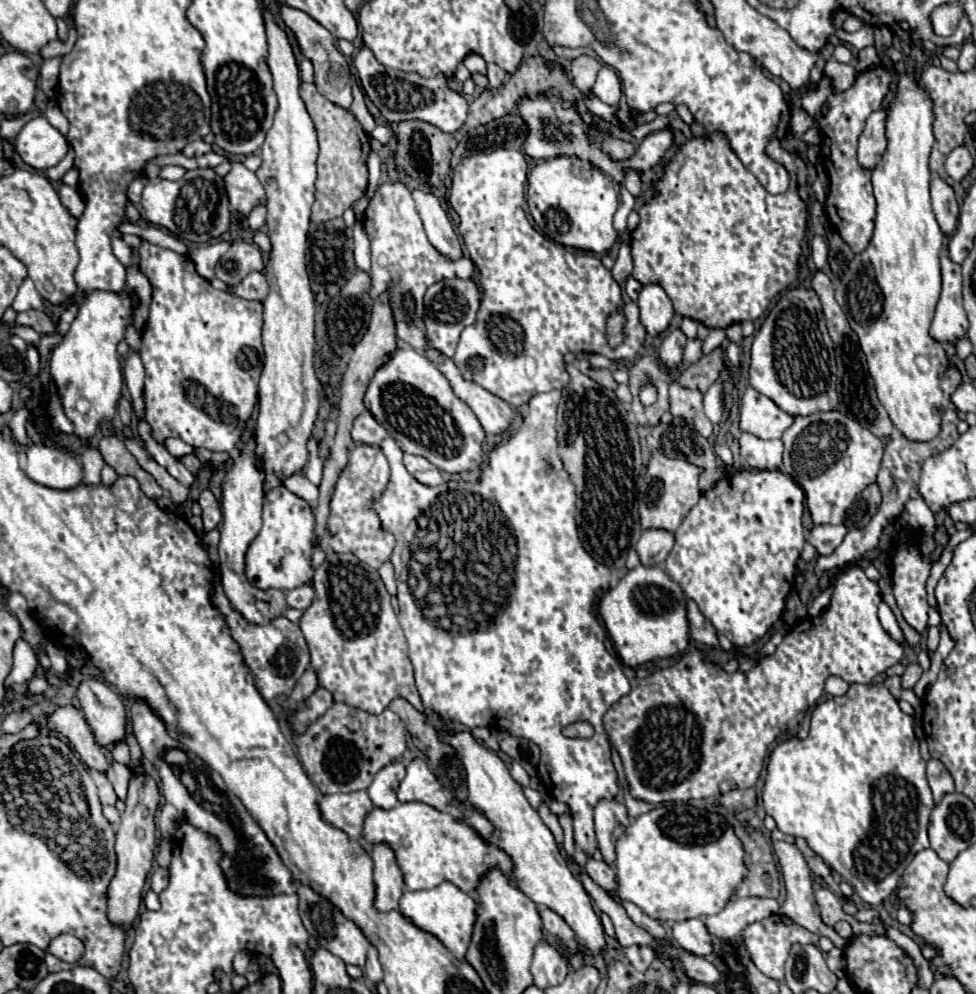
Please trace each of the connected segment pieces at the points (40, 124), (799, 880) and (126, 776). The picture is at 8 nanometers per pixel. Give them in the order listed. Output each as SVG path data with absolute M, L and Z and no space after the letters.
M40 116L30 120L16 138L18 156L36 170L48 170L56 166L66 154L66 138Z
M772 842L774 846L774 852L778 856L778 862L780 862L780 868L782 868L782 876L784 876L784 882L786 882L786 902L782 904L780 912L784 916L788 916L790 920L794 920L796 924L808 928L810 932L816 932L816 934L822 934L822 936L828 936L836 948L844 948L846 946L846 940L840 938L834 928L828 928L822 924L820 920L820 912L818 912L818 906L816 906L816 900L814 900L814 890L812 890L812 880L810 880L810 868L802 856L802 852L794 846L794 844L788 844L788 842Z
M110 762L110 772L108 772L108 780L112 782L114 790L116 790L116 796L120 800L126 800L126 794L128 794L128 784L130 784L130 768L126 764L118 764L118 762Z

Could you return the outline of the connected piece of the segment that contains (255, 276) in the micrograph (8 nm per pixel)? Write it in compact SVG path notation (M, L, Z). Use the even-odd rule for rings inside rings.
M250 272L240 284L229 286L228 292L244 300L264 300L268 296L268 282L262 272Z

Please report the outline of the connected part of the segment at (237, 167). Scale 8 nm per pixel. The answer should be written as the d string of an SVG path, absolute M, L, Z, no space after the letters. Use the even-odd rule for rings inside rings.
M240 162L232 164L232 170L224 176L224 188L230 204L240 212L248 214L258 202L264 202L264 188L254 172L244 168Z

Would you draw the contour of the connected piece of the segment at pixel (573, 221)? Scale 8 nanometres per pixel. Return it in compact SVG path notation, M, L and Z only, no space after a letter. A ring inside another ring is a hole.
M568 156L540 159L536 161L536 166L528 174L528 208L530 208L530 214L536 222L536 226L542 230L542 234L552 238L558 244L580 248L580 250L590 250L596 254L606 254L618 238L618 232L612 226L612 216L616 214L618 206L620 206L620 202L618 202L618 192L614 188L614 182L584 160L568 158Z

